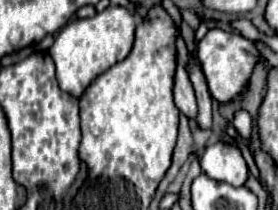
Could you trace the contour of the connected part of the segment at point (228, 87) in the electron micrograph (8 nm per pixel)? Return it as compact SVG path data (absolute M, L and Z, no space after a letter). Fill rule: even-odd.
M217 27L209 29L209 33L197 45L197 55L199 55L199 61L201 61L203 73L207 77L211 97L215 101L219 101L221 105L231 103L237 95L247 91L253 69L261 61L261 53L259 53L259 49L255 47L253 41L245 39L243 35L239 35L235 31L223 31L223 29L217 29Z

